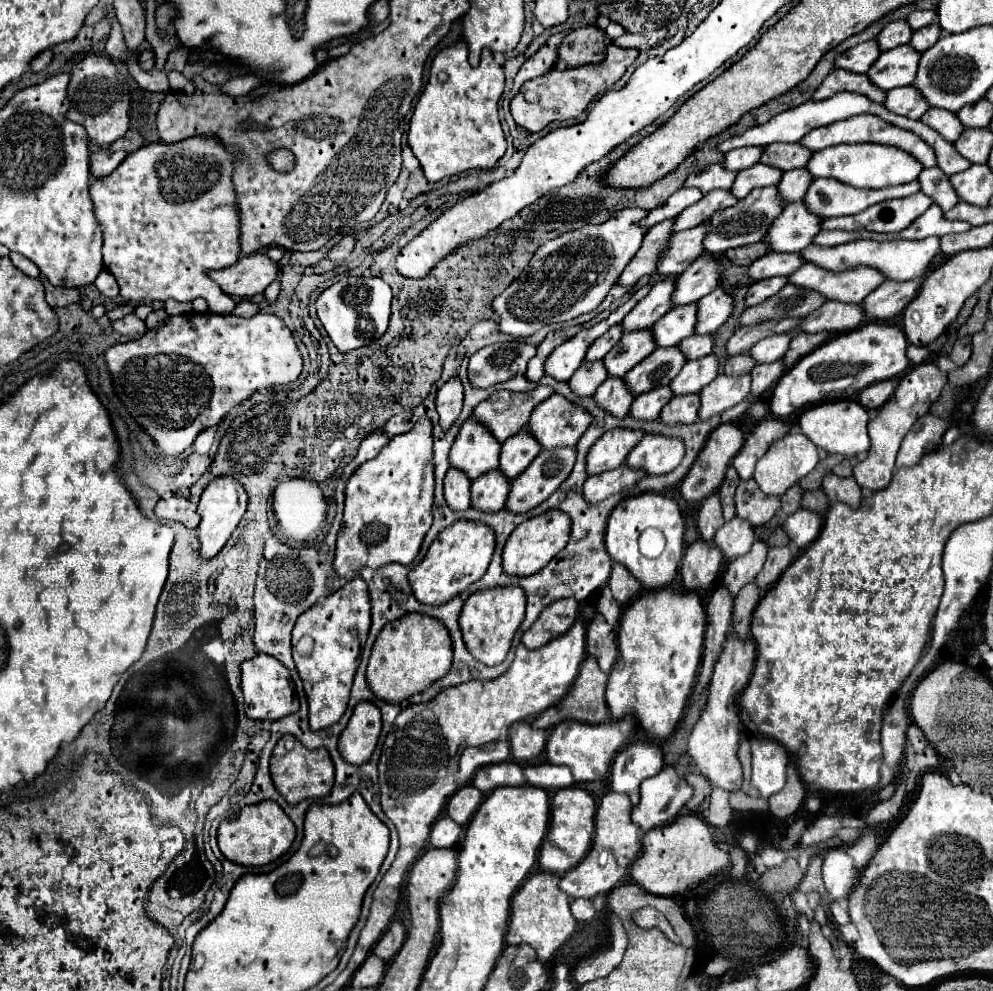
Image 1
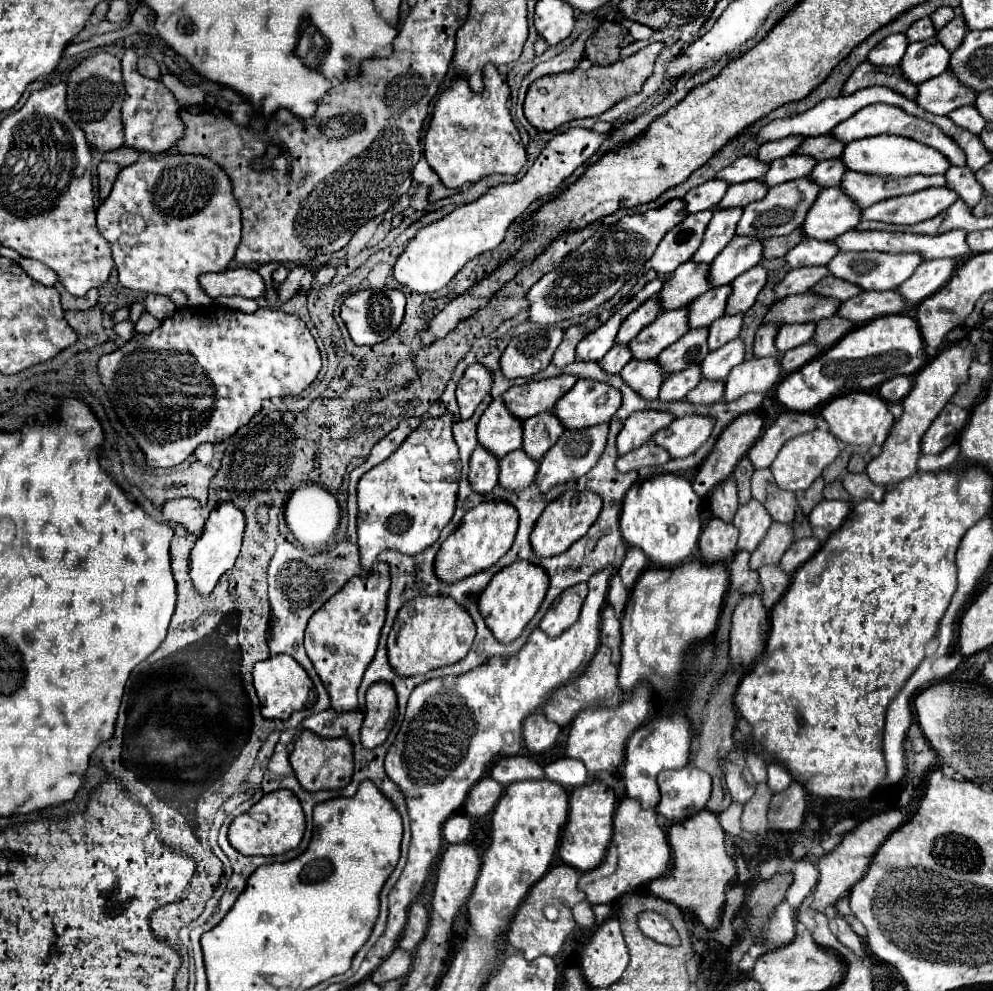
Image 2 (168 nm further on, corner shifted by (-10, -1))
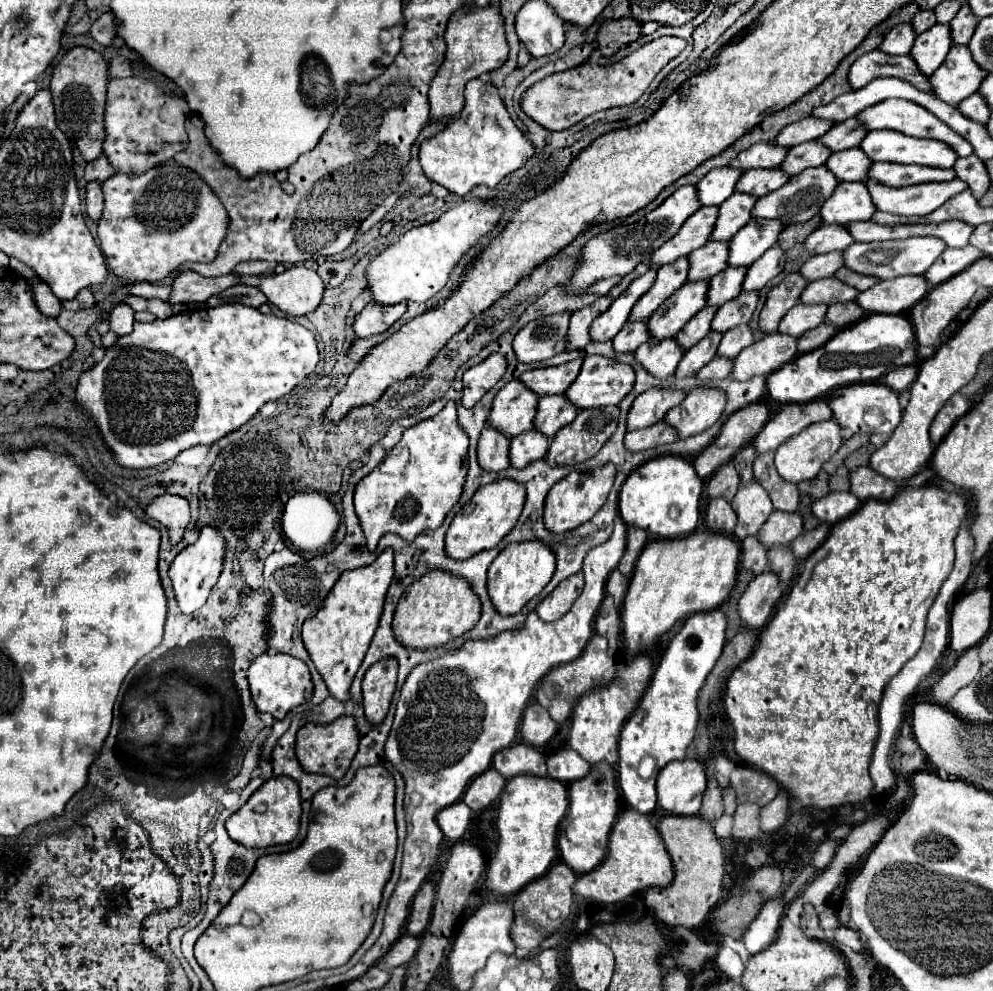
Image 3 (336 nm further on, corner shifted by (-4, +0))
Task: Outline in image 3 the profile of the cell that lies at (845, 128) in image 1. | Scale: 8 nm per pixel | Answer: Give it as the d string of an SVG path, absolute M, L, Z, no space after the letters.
M890 98L886 102L878 102L878 104L874 104L874 108L866 108L866 112L860 112L858 120L862 120L862 124L866 124L868 130L888 128L888 130L896 130L896 132L902 132L902 134L908 134L914 138L934 138L934 140L946 142L946 144L950 144L950 148L954 148L954 152L958 152L958 156L970 156L974 152L972 144L966 144L966 140L962 136L958 136L950 126L946 126L932 112L928 112L926 108L922 108L920 104L910 102L910 100Z

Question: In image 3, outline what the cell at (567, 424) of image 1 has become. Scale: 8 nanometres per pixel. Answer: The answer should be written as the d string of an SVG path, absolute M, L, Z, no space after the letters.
M586 354L578 378L566 390L566 398L582 410L600 408L600 406L608 406L608 404L620 404L620 400L626 398L630 394L630 390L634 388L634 382L636 382L636 372L630 364L620 364L612 358L598 356L598 354Z

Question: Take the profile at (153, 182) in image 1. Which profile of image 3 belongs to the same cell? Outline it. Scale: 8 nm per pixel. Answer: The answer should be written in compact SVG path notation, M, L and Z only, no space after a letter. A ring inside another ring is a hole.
M176 162L152 168L142 176L122 176L118 172L102 182L102 192L104 212L98 222L100 248L110 270L122 280L164 282L176 276L174 272L182 262L210 262L226 236L228 216L218 196L206 188L206 182L196 172ZM138 206L148 206L148 212L136 212Z

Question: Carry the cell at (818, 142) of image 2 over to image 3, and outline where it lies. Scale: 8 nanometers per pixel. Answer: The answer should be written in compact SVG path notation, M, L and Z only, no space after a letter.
M850 118L850 120L834 124L834 128L830 132L826 132L826 136L820 138L820 142L824 142L832 152L838 152L838 150L848 150L848 148L860 146L860 142L864 140L866 134L868 134L868 130L860 124L860 120Z

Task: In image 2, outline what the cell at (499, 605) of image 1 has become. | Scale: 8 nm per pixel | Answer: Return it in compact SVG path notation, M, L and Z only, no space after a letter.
M518 561L516 565L510 565L508 569L502 569L498 575L492 577L484 593L478 597L478 609L486 623L486 627L492 631L496 641L508 645L530 623L530 619L536 615L536 609L544 601L544 593L548 589L548 577L544 577L544 569L534 567L526 561Z

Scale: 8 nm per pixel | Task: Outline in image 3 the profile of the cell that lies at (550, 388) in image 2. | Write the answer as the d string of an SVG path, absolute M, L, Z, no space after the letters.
M576 358L576 360L570 360L570 362L560 364L560 366L528 370L520 378L538 396L564 394L568 390L568 386L576 380L580 366L582 366L582 358Z

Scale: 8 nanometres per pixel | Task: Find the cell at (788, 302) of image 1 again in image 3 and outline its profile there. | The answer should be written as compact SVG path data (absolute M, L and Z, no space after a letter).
M840 268L836 274L834 274L838 280L842 280L842 282L846 282L846 284L850 284L850 286L854 286L854 288L858 288L860 292L862 290L868 290L868 288L872 288L876 282L880 282L878 278L874 278L874 276L866 276L866 274L858 274L858 272L854 272L854 270L850 270L850 268Z

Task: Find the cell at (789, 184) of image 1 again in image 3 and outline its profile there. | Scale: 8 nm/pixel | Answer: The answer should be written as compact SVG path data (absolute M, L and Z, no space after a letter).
M850 148L846 152L834 152L828 158L826 166L834 172L834 176L838 176L840 182L844 182L844 180L864 182L868 178L868 170L870 170L872 162L862 152L862 148Z

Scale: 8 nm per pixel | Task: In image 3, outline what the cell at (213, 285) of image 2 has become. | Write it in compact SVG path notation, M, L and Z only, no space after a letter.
M180 272L172 282L172 292L168 304L188 304L188 302L206 302L210 296L220 294L222 290L238 284L234 274L218 276L218 278L204 278L196 272Z

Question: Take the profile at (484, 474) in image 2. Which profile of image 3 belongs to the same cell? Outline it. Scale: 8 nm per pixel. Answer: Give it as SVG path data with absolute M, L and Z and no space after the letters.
M486 426L478 442L478 462L490 472L506 470L510 466L510 438L500 430Z

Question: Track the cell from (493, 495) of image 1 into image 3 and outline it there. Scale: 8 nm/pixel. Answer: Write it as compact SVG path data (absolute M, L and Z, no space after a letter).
M532 428L528 432L522 432L520 436L514 436L512 444L510 444L512 466L514 468L524 468L534 460L544 458L548 448L550 448L550 438L536 428Z

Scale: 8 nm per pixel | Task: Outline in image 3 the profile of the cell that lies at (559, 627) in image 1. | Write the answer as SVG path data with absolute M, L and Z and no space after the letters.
M576 572L574 576L568 576L566 580L562 580L562 584L558 584L558 588L554 588L554 592L550 592L550 596L546 596L536 606L538 616L544 622L552 622L552 620L564 616L572 608L576 596L582 592L582 588L584 588L582 572Z

